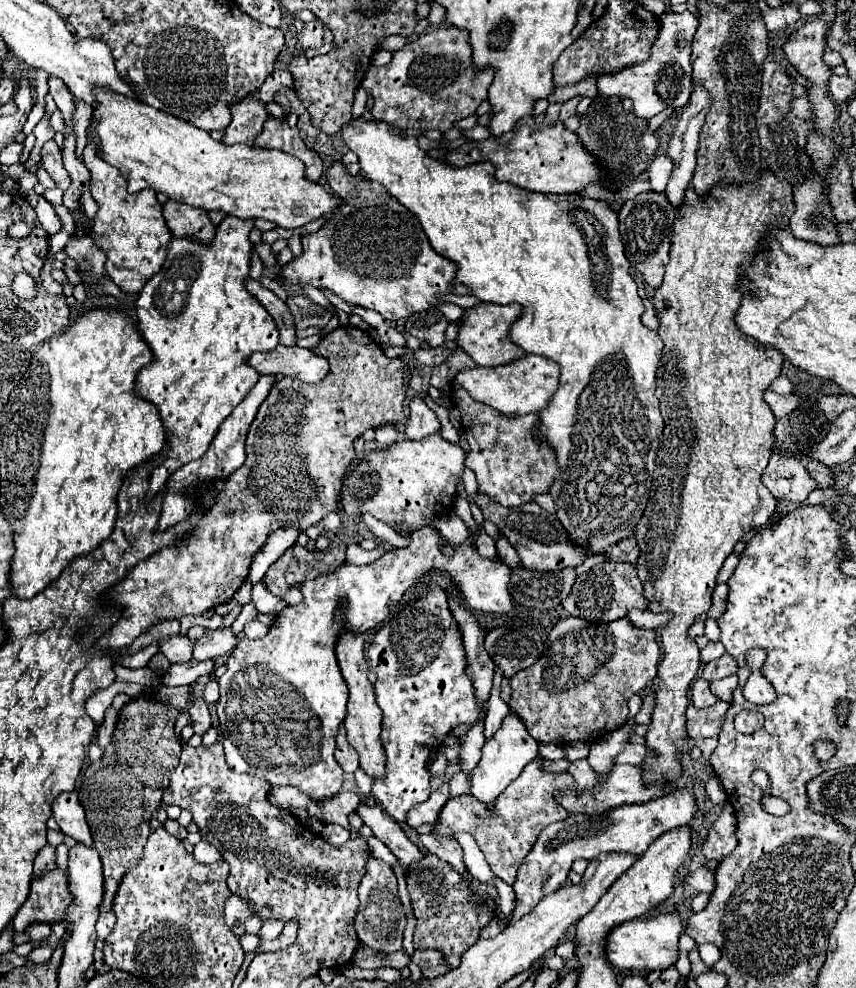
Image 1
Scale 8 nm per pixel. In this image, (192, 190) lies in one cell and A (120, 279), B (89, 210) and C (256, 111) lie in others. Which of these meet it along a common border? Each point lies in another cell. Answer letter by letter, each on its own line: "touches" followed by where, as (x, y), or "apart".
A: touches (118, 169)
B: apart
C: touches (237, 143)

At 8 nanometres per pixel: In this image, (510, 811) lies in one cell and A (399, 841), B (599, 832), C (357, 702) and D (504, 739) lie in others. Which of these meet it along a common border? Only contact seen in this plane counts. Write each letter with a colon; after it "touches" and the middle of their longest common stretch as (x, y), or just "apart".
A: apart
B: touches (534, 844)
C: apart
D: touches (503, 789)

